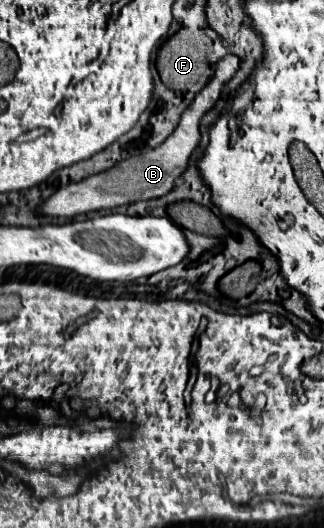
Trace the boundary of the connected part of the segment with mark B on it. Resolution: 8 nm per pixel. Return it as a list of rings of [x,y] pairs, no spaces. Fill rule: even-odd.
[[[230,54],[218,62],[216,78],[212,78],[208,82],[208,86],[200,94],[196,94],[194,102],[182,114],[182,120],[176,128],[176,134],[172,138],[168,138],[160,148],[144,152],[142,156],[136,156],[136,158],[128,158],[128,160],[120,162],[118,166],[114,166],[110,172],[102,172],[98,176],[88,176],[82,182],[74,182],[74,184],[60,188],[58,194],[52,194],[42,204],[40,214],[72,218],[78,214],[96,212],[96,210],[110,210],[110,208],[118,208],[118,206],[124,206],[124,204],[130,204],[136,200],[152,200],[152,198],[160,198],[164,194],[168,194],[176,186],[176,180],[186,172],[190,156],[194,154],[194,150],[200,144],[200,120],[202,120],[202,116],[218,102],[224,84],[238,72],[238,68],[240,66],[234,64]]]

